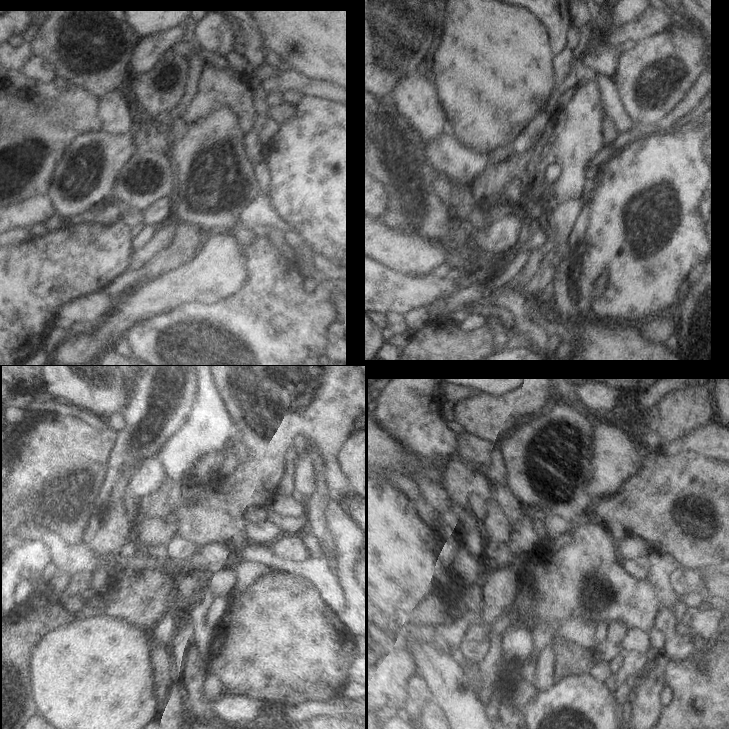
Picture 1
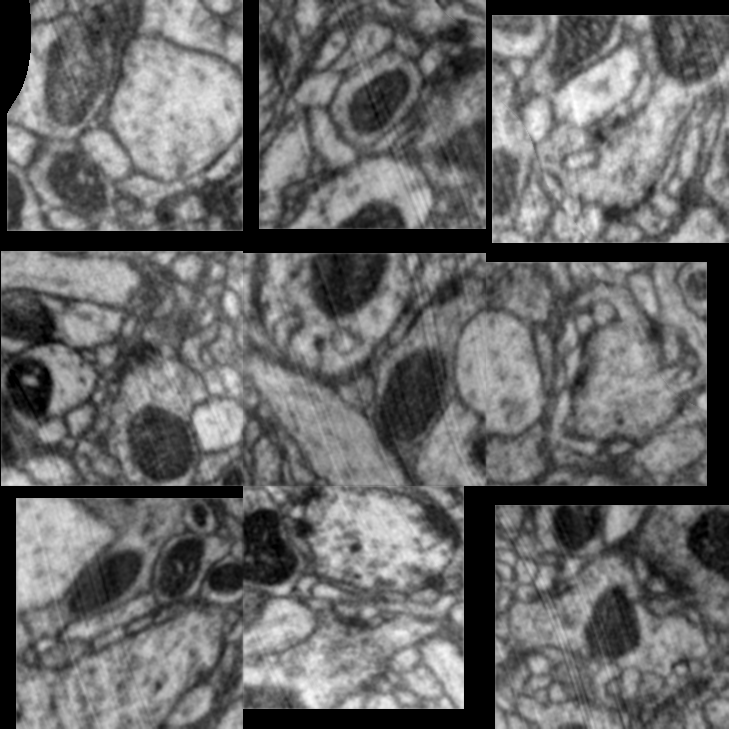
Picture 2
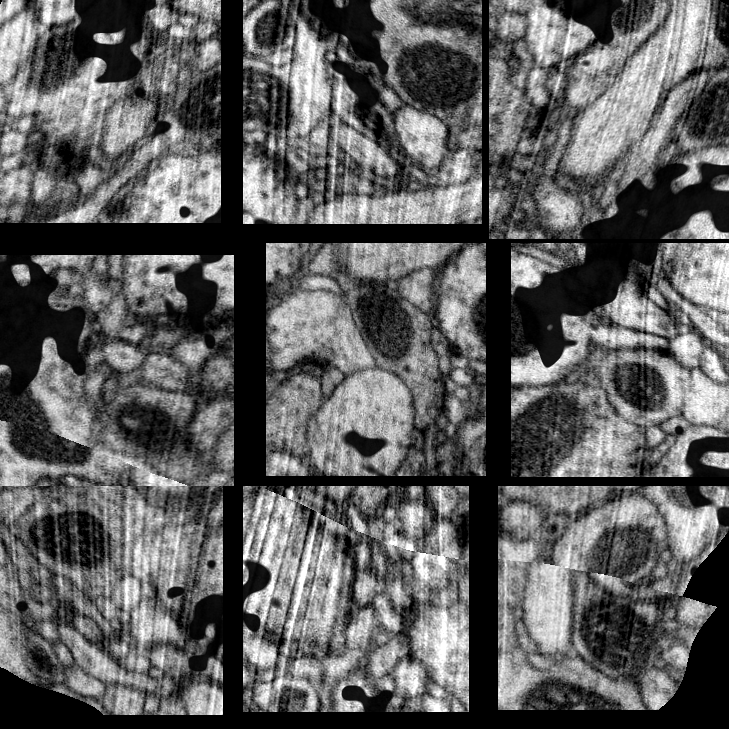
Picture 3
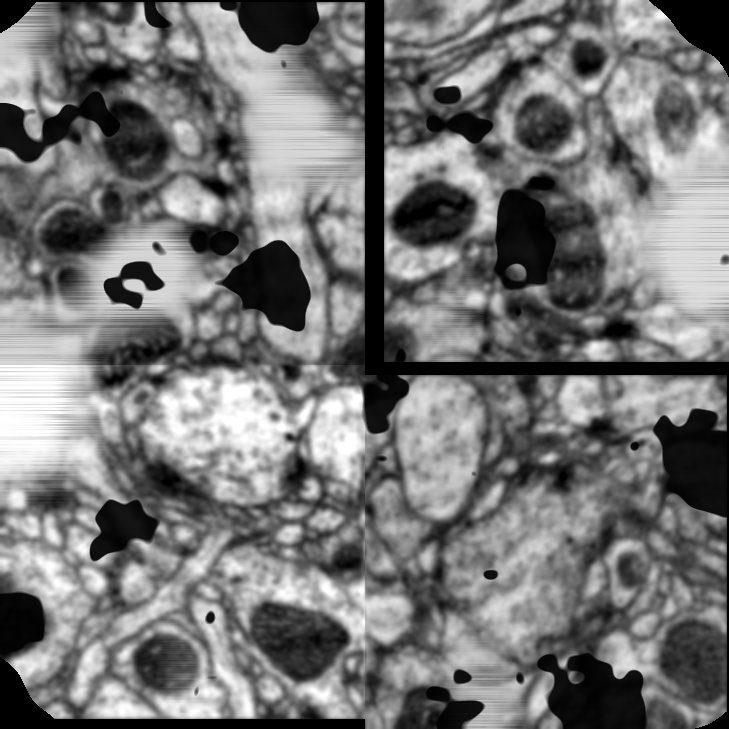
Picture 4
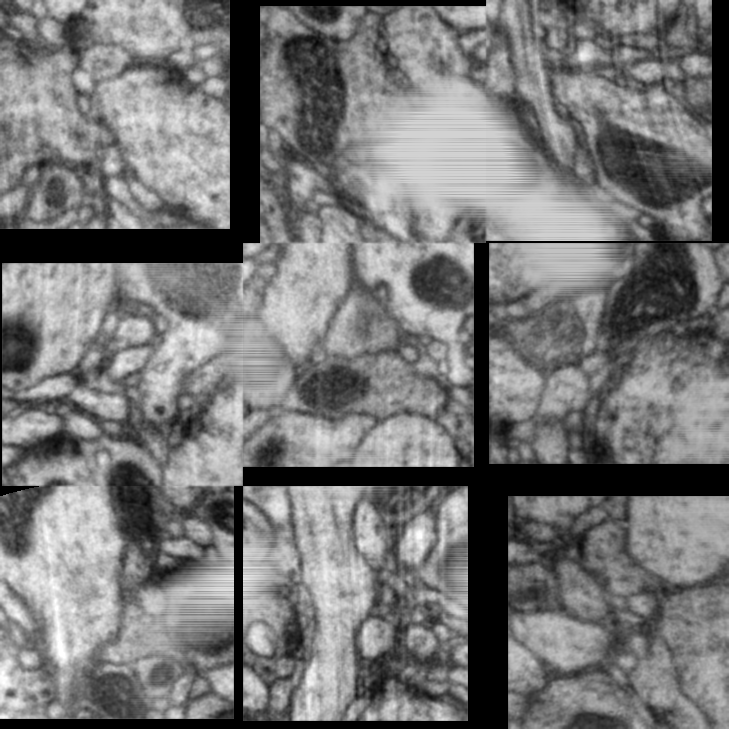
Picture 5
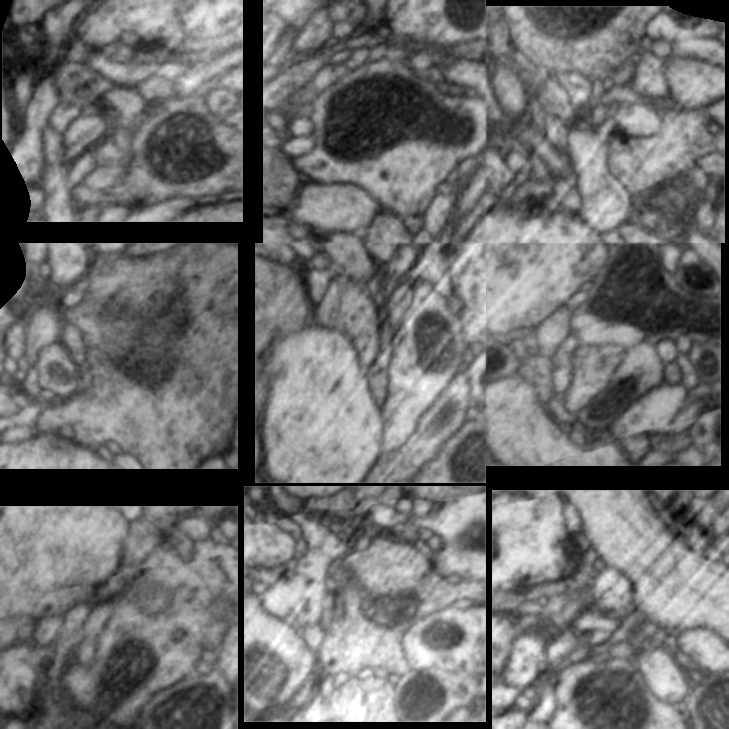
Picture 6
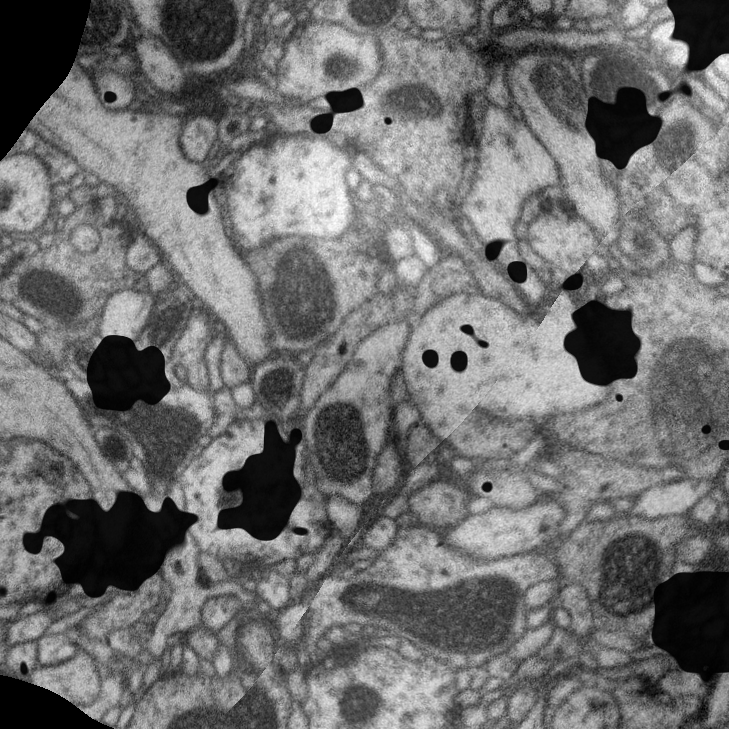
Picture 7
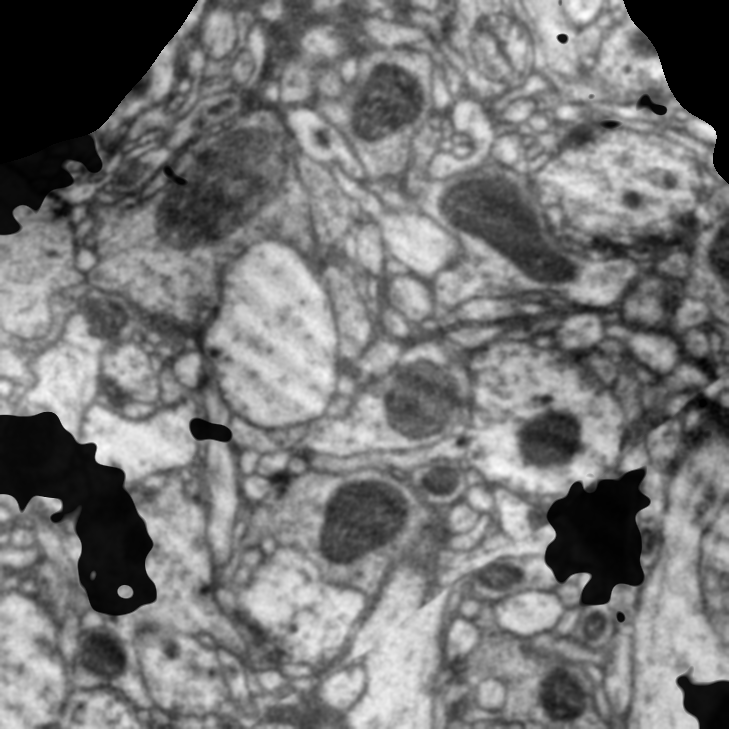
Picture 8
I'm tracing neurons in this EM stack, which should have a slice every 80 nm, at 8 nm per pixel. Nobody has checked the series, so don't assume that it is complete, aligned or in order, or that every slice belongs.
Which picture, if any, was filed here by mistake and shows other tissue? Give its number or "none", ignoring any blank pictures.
none

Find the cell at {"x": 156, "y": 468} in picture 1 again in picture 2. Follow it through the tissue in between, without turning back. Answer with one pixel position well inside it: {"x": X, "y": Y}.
{"x": 536, "y": 118}

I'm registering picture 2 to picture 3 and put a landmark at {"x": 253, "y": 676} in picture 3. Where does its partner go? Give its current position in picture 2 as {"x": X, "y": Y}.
{"x": 696, "y": 324}

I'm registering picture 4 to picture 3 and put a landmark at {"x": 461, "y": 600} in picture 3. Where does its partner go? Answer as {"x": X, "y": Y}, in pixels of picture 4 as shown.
{"x": 619, "y": 386}

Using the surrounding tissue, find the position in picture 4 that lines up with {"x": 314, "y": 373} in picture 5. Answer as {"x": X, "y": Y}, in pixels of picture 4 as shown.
{"x": 334, "y": 359}

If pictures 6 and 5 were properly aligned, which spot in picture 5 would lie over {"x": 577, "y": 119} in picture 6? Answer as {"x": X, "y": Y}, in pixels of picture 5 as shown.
{"x": 508, "y": 455}

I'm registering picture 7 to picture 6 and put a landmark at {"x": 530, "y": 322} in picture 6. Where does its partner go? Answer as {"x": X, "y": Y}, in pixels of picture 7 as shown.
{"x": 241, "y": 427}

